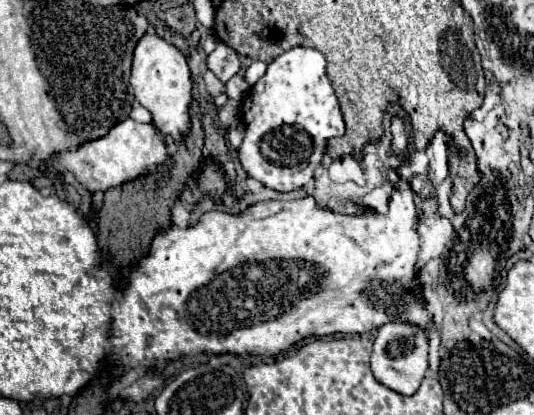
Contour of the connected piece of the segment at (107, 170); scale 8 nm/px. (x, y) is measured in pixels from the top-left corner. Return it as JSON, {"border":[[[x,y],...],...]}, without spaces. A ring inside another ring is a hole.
{"border":[[[134,119],[118,123],[106,137],[92,143],[84,143],[76,151],[68,151],[58,159],[60,167],[72,171],[74,177],[90,193],[108,191],[112,187],[124,185],[124,181],[134,181],[136,177],[140,177],[140,173],[152,173],[152,169],[160,169],[164,161],[168,161],[168,153],[162,135],[156,131],[154,125],[136,123]]]}

